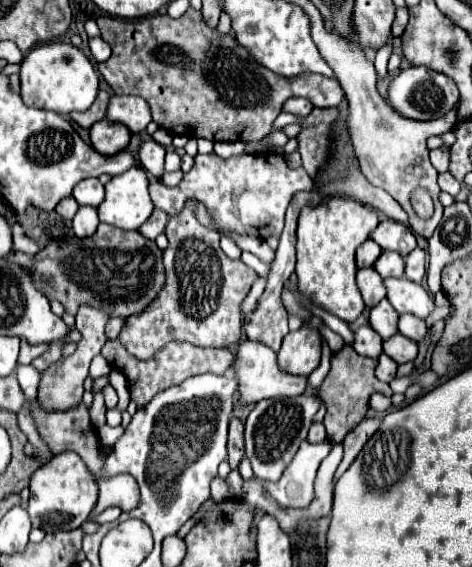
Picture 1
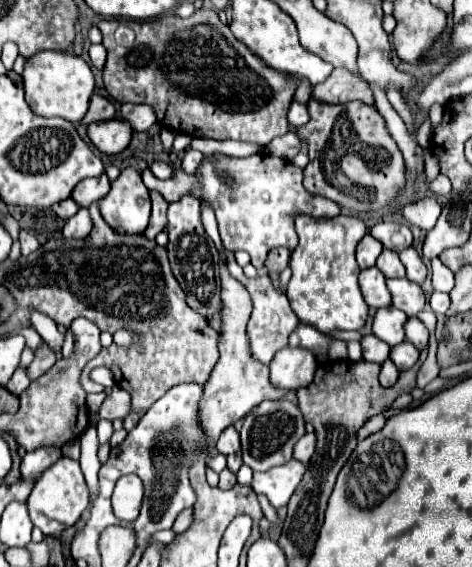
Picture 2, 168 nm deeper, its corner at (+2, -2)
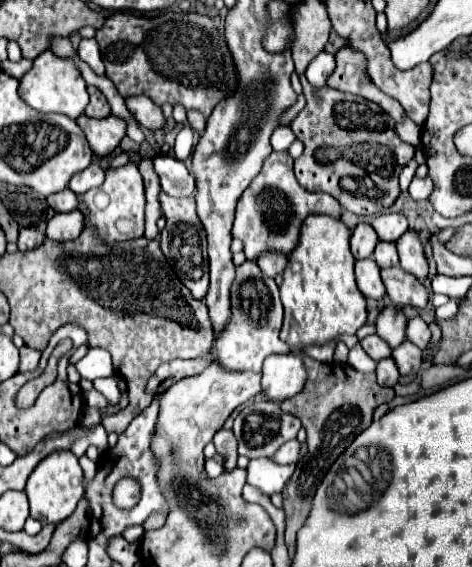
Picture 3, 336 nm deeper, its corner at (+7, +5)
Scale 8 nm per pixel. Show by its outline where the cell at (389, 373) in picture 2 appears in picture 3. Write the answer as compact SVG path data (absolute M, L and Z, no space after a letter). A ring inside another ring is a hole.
M383 358L377 362L377 382L381 386L393 386L399 380L399 370L393 358Z

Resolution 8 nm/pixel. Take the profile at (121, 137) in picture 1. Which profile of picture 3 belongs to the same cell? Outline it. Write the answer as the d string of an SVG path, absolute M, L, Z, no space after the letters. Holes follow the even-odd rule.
M83 114L77 118L77 124L85 132L89 146L97 156L111 154L119 146L119 142L123 140L123 136L127 132L127 122L113 114L107 118L101 118L101 120L87 118Z

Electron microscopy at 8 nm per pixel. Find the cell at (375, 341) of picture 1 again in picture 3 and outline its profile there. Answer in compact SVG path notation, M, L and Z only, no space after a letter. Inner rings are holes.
M373 334L373 336L365 336L363 340L361 340L361 346L363 346L363 350L373 358L373 360L381 360L381 358L387 358L387 356L391 356L391 348L385 344L385 340L381 340L377 334Z

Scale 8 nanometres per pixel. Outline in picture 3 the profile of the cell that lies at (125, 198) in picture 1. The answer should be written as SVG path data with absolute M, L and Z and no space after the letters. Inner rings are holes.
M133 162L121 168L109 168L105 182L99 188L93 188L83 194L83 200L89 208L89 220L97 228L97 234L107 242L131 240L143 236L145 224L145 194L143 194L143 178Z

